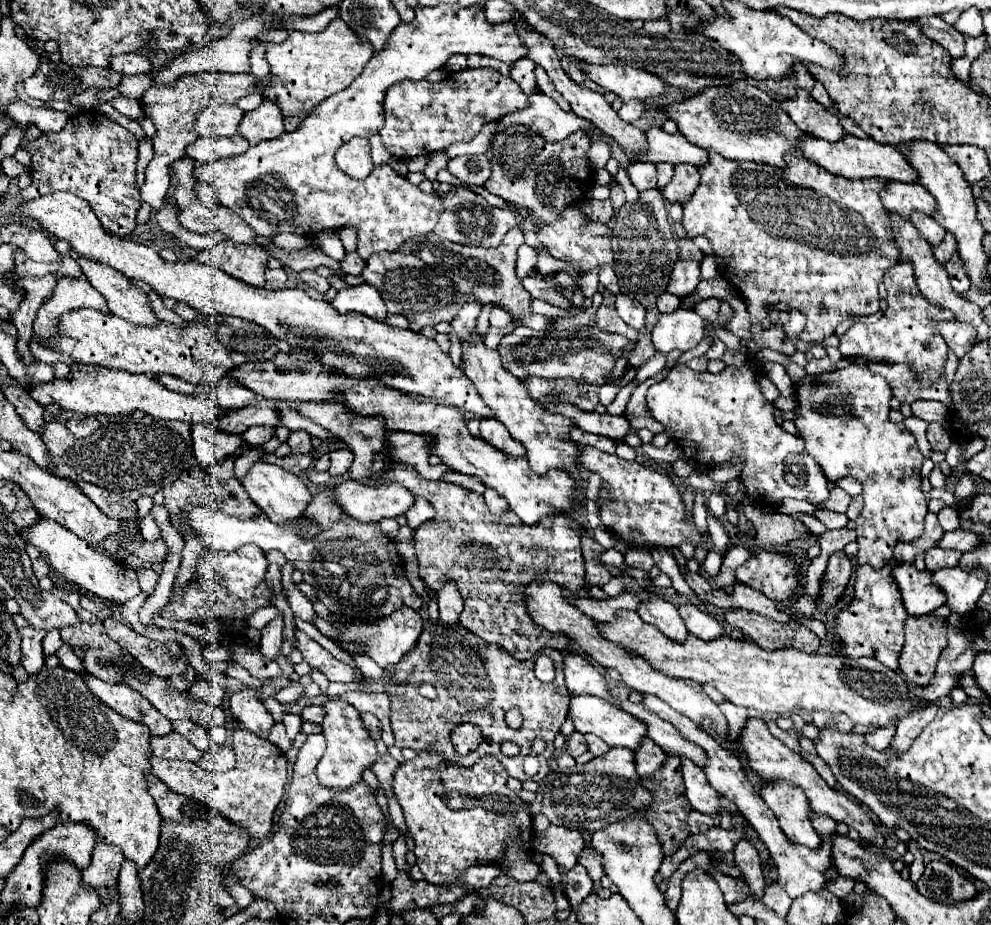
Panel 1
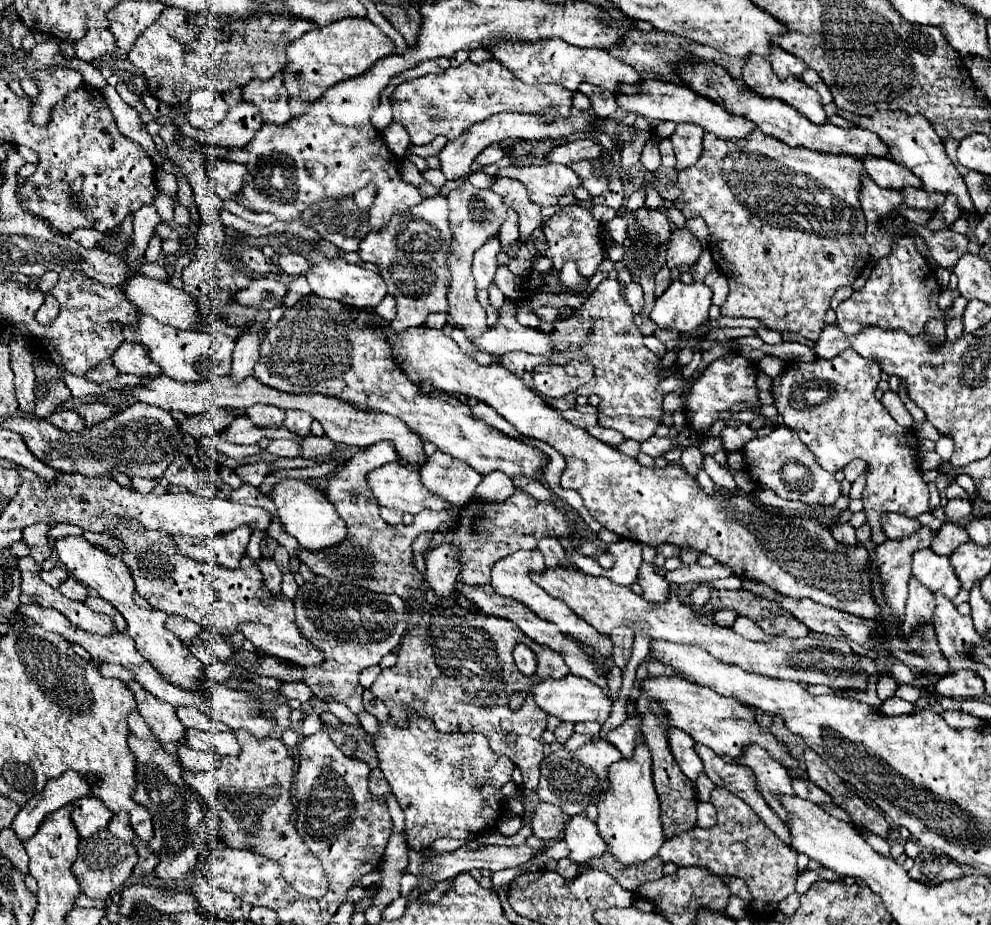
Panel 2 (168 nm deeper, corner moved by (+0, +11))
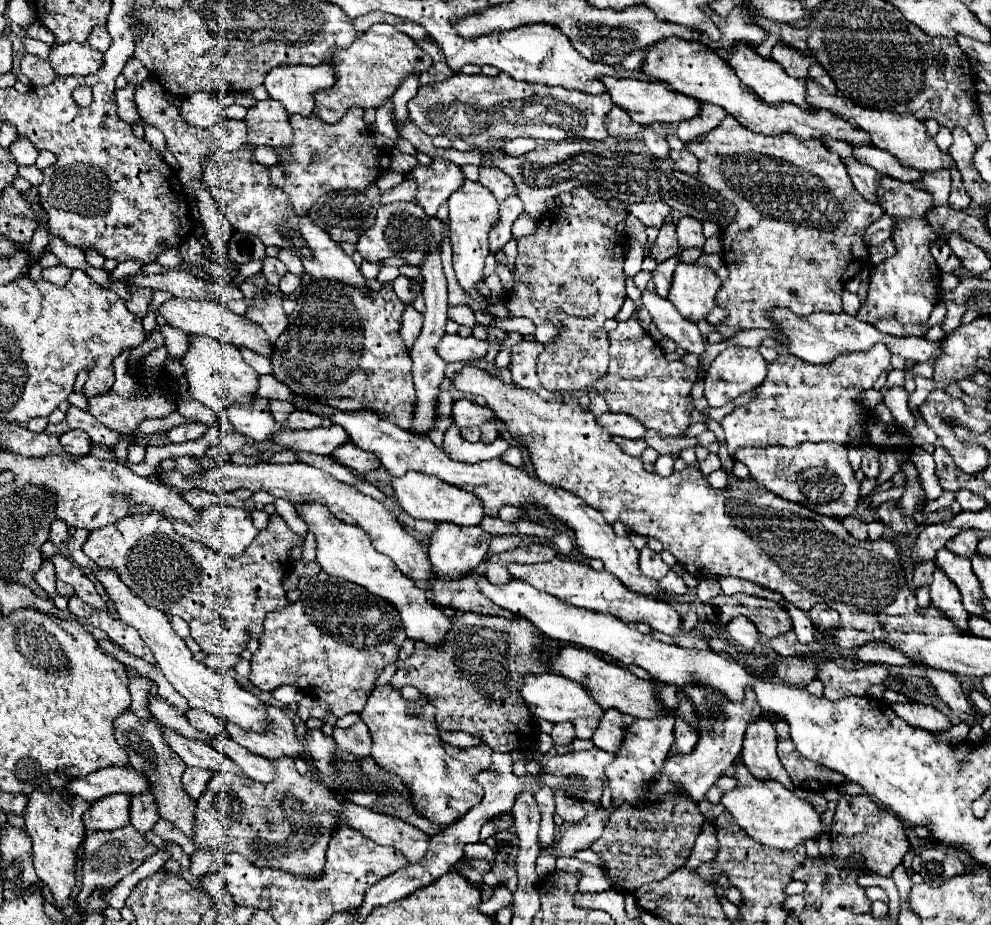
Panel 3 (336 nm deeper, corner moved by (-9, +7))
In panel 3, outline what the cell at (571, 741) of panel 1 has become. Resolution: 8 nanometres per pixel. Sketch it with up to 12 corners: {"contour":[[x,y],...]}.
{"contour":[[571,722],[555,724],[551,738],[555,744],[571,744],[575,730]]}

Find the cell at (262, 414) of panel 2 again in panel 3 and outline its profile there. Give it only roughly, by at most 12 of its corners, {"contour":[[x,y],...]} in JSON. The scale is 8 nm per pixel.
{"contour":[[269,402],[275,420],[285,422],[287,416],[295,410],[295,404]]}

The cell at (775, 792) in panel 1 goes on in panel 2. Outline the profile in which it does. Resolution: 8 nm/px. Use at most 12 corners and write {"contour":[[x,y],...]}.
{"contour":[[756,744],[740,764],[754,770],[766,802],[782,820],[790,812],[778,796],[794,794],[792,776]]}

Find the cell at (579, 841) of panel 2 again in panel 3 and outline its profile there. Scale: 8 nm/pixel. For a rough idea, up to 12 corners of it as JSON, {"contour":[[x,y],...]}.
{"contour":[[553,790],[555,812],[567,822],[577,822],[595,804],[569,798]]}

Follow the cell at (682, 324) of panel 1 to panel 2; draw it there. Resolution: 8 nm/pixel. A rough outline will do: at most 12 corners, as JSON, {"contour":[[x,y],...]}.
{"contour":[[676,280],[650,320],[690,334],[708,320],[712,290]]}

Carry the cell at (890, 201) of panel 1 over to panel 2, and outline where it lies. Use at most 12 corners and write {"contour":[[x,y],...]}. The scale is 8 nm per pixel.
{"contour":[[866,156],[880,188],[920,188],[918,176],[888,158]]}

